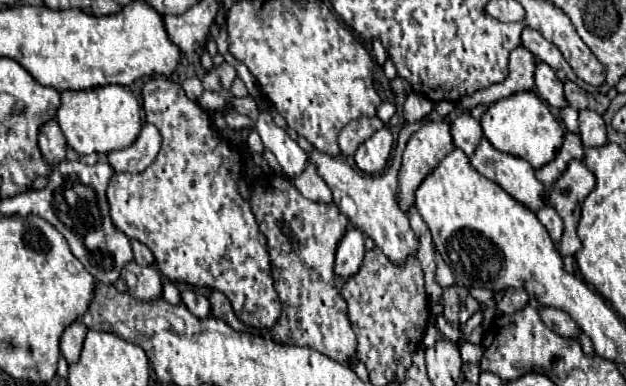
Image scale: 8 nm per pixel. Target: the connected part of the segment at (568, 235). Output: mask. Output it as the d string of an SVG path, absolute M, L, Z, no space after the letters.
M573 160L549 192L549 202L565 222L563 238L557 244L557 250L563 256L573 256L581 248L581 240L577 236L577 222L581 218L581 204L593 190L593 186L595 176L587 170L583 162Z

